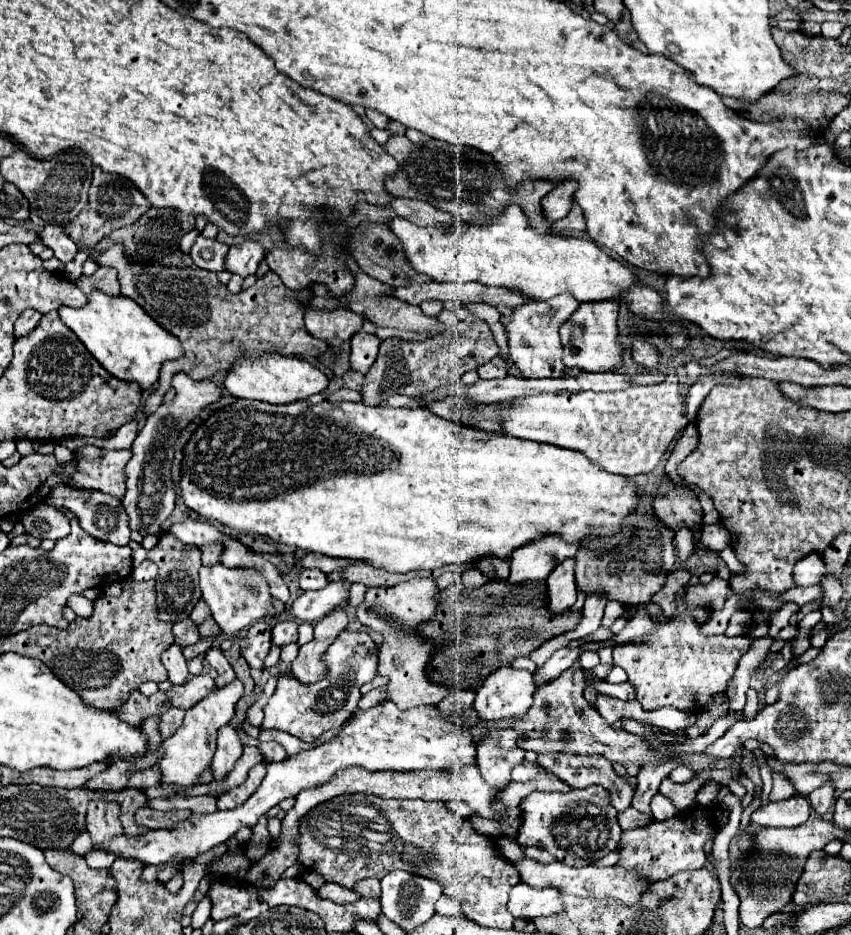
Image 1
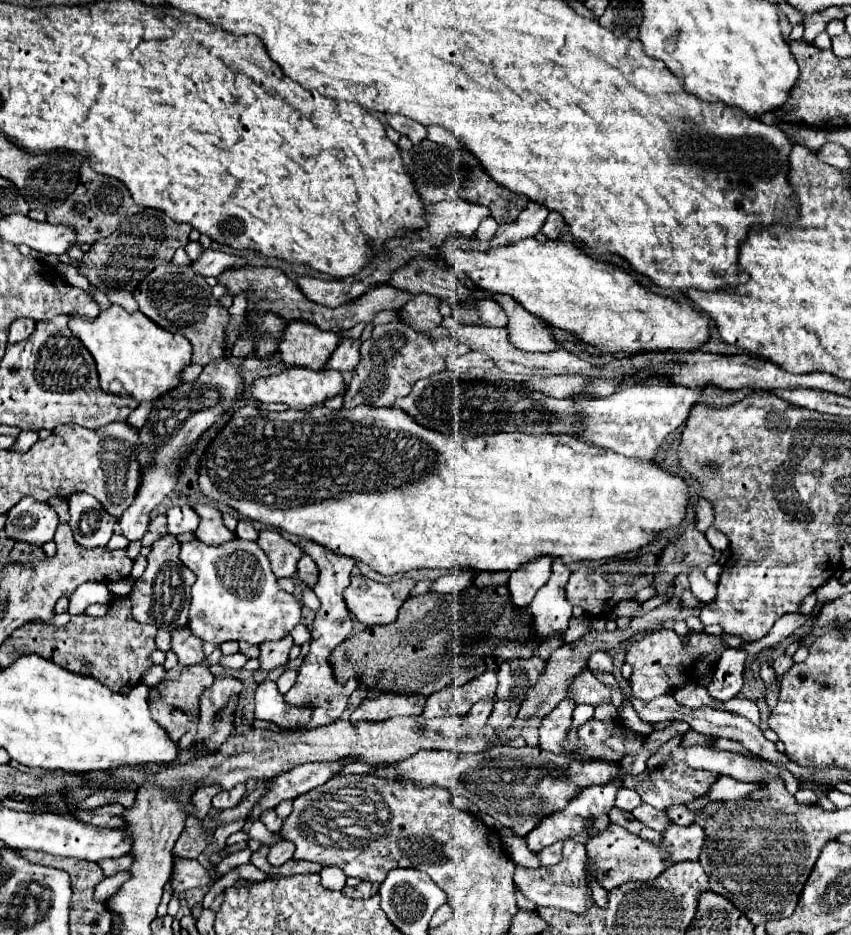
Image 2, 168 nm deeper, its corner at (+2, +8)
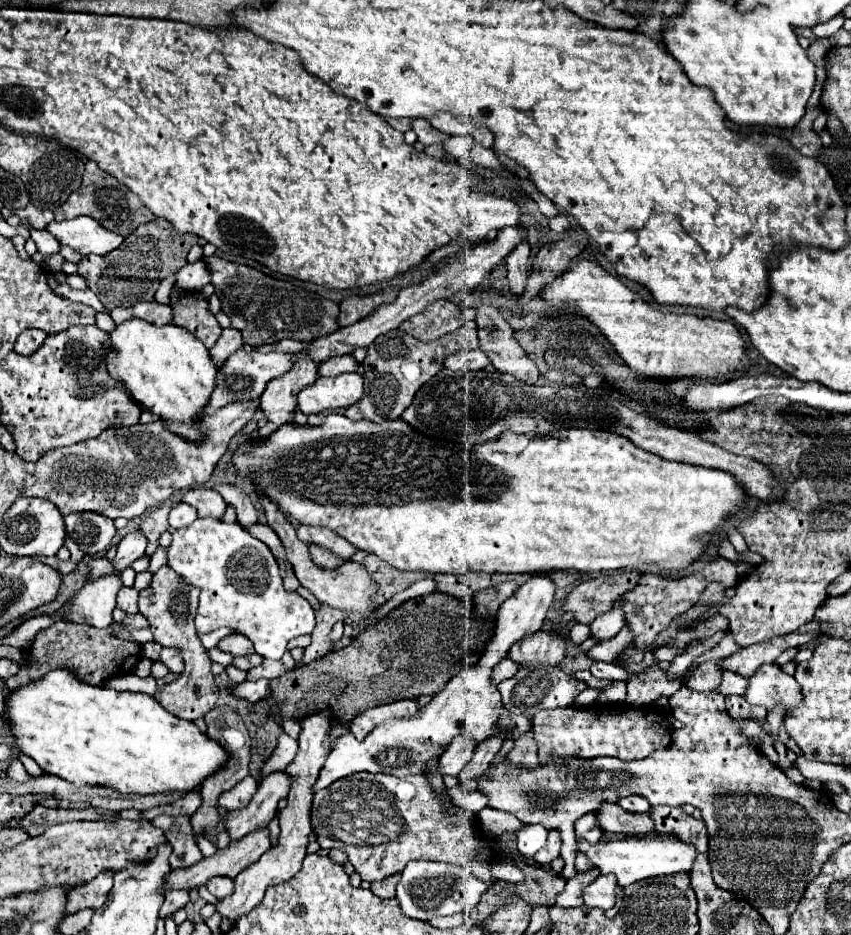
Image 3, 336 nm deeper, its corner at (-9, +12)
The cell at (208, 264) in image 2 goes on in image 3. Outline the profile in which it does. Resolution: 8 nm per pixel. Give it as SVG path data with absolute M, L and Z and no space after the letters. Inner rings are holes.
M201 257L195 263L187 263L183 269L177 271L175 287L181 291L195 291L199 287L205 287L211 279L211 273L207 273L207 261Z

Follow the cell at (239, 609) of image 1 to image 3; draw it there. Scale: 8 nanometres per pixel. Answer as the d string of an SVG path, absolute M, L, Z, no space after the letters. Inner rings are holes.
M197 519L189 527L177 529L169 547L169 565L201 589L195 617L199 633L229 627L245 635L259 655L281 659L293 637L311 633L315 627L311 603L297 591L283 587L279 565L269 547L249 535L239 523L229 525L217 519Z

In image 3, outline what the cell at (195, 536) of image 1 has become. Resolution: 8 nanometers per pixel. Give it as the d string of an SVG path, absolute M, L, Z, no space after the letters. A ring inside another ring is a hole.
M177 503L169 513L169 525L173 529L189 527L195 519L197 519L197 511L195 511L195 507L191 507L187 503Z

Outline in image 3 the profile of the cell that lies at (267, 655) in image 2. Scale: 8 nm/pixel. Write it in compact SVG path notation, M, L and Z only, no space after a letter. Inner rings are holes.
M287 651L281 659L263 659L263 663L261 665L257 665L257 667L253 667L249 673L247 673L247 679L275 679L275 677L279 677L279 675L283 675L283 673L287 673L287 671L291 671L295 667L295 661L293 661L293 657L291 657L291 653Z

